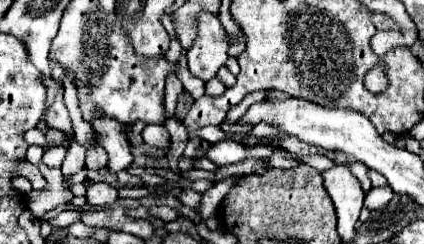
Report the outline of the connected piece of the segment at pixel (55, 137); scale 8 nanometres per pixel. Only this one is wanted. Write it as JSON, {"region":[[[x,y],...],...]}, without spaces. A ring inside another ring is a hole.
{"region":[[[40,121],[40,123],[38,123],[38,127],[40,127],[40,129],[42,129],[46,135],[48,135],[48,143],[50,143],[50,145],[60,145],[60,141],[62,141],[62,139],[66,139],[66,143],[70,143],[70,141],[72,141],[72,137],[62,135],[60,131],[50,129],[50,127],[48,127],[44,121]]]}

